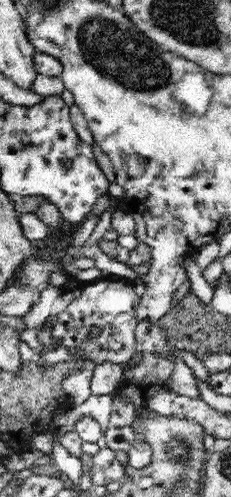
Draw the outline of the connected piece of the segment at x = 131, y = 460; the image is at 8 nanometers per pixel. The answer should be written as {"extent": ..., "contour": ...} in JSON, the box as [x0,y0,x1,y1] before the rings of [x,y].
{"extent":[105,425,152,468],"contour":[[[132,425],[125,427],[109,426],[105,432],[107,447],[115,451],[126,451],[127,465],[134,468],[144,468],[152,460],[152,448],[136,431]]]}

